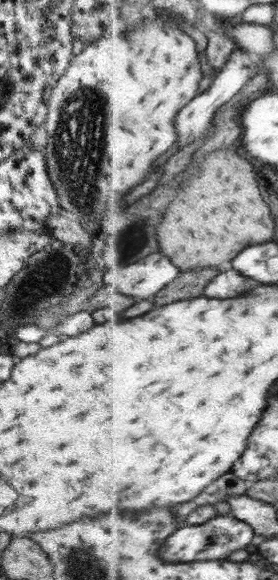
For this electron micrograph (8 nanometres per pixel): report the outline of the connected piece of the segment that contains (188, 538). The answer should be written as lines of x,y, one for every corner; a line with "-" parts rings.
232,513
218,515
199,525
184,525
180,532
172,534
168,542
164,544
164,550
160,550
160,556
170,562
196,562
208,560
227,559
232,552
248,548
248,544
254,540
255,527
247,522
242,522

